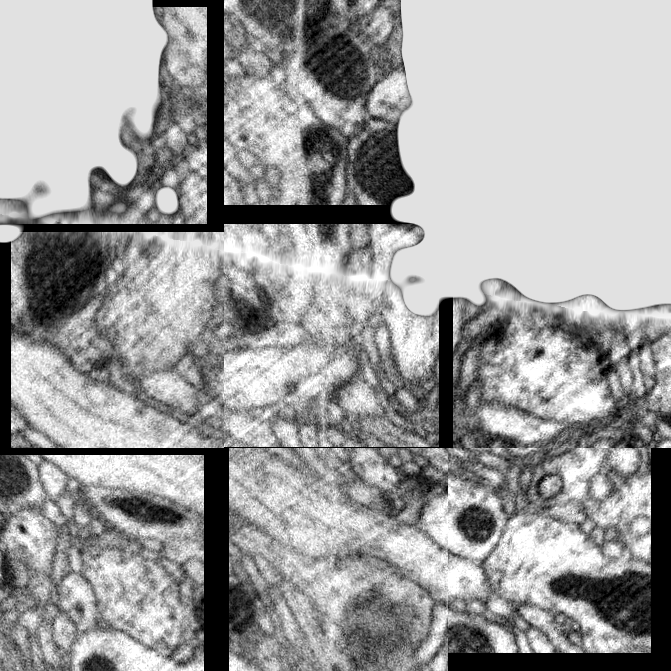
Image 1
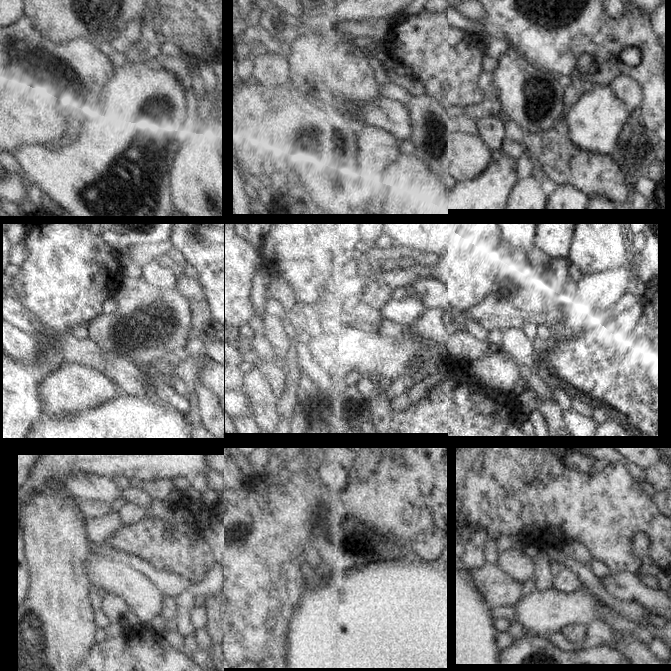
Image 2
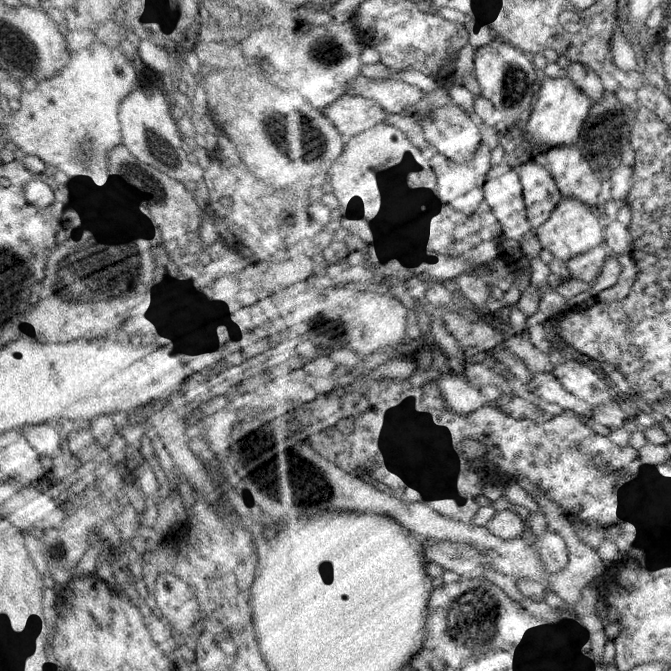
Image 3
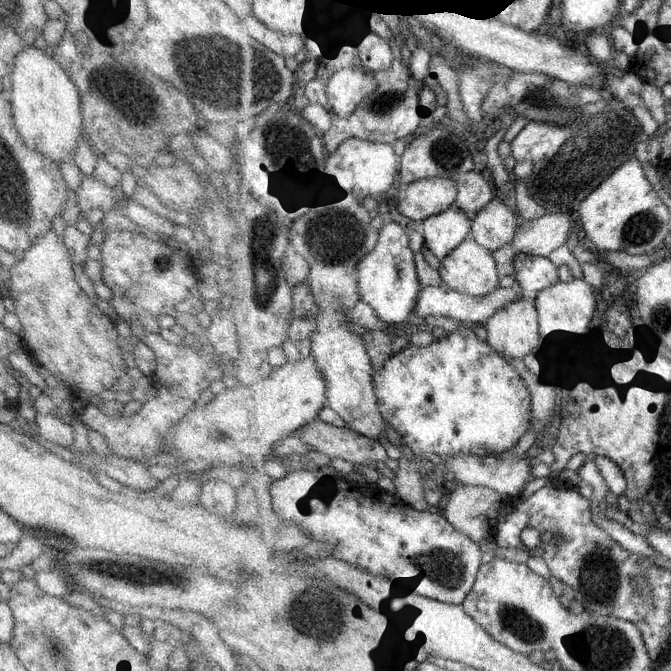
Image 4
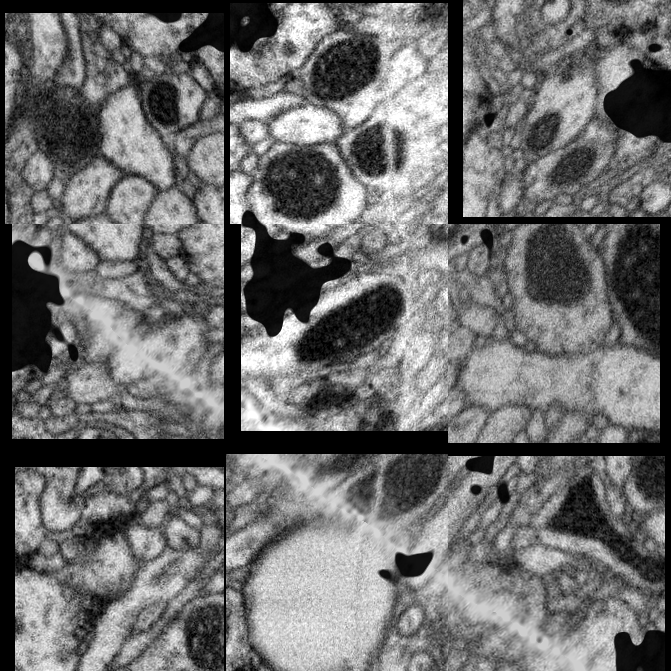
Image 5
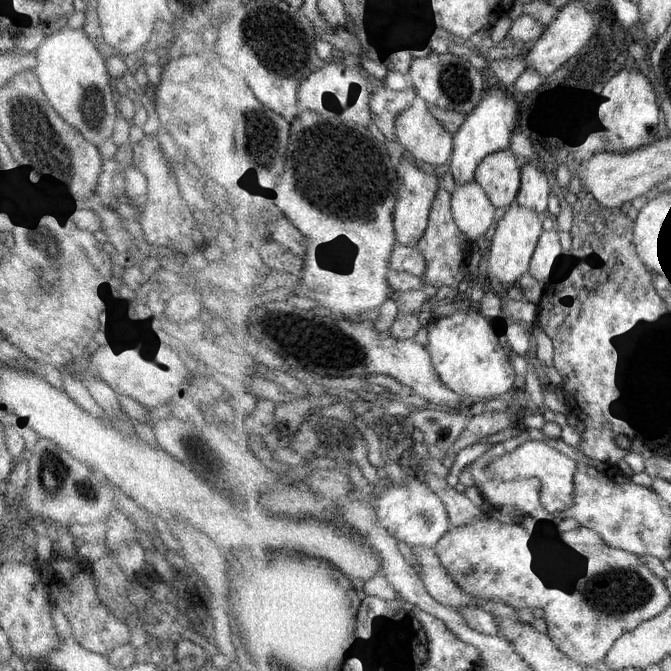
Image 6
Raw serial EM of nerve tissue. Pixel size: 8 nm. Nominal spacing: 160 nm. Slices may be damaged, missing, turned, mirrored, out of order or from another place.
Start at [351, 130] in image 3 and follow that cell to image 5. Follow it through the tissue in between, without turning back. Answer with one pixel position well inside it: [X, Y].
[307, 125]

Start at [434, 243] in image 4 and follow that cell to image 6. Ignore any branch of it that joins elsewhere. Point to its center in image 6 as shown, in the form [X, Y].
[492, 127]

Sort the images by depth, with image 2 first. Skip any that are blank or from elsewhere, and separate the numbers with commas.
2, 3, 5, 6, 1, 4

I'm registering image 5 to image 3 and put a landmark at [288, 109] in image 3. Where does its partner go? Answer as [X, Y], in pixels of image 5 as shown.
[389, 111]

